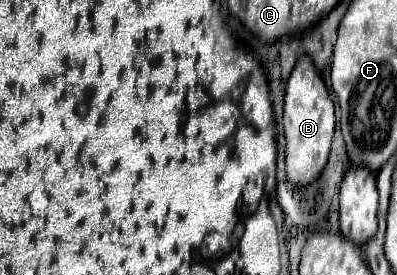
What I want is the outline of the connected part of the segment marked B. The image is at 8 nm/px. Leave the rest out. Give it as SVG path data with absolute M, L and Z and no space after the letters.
M300 57L288 85L284 105L284 135L286 135L286 177L294 189L304 189L314 183L328 163L330 143L334 135L334 103L328 89L308 57Z

